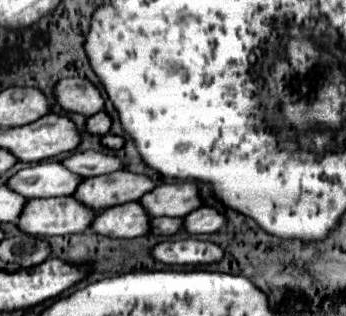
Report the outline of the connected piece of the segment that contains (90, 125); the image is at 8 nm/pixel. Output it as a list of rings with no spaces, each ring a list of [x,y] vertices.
[[[98,112],[86,120],[86,132],[88,134],[104,136],[104,134],[108,134],[108,130],[110,130],[110,118],[104,112]]]

